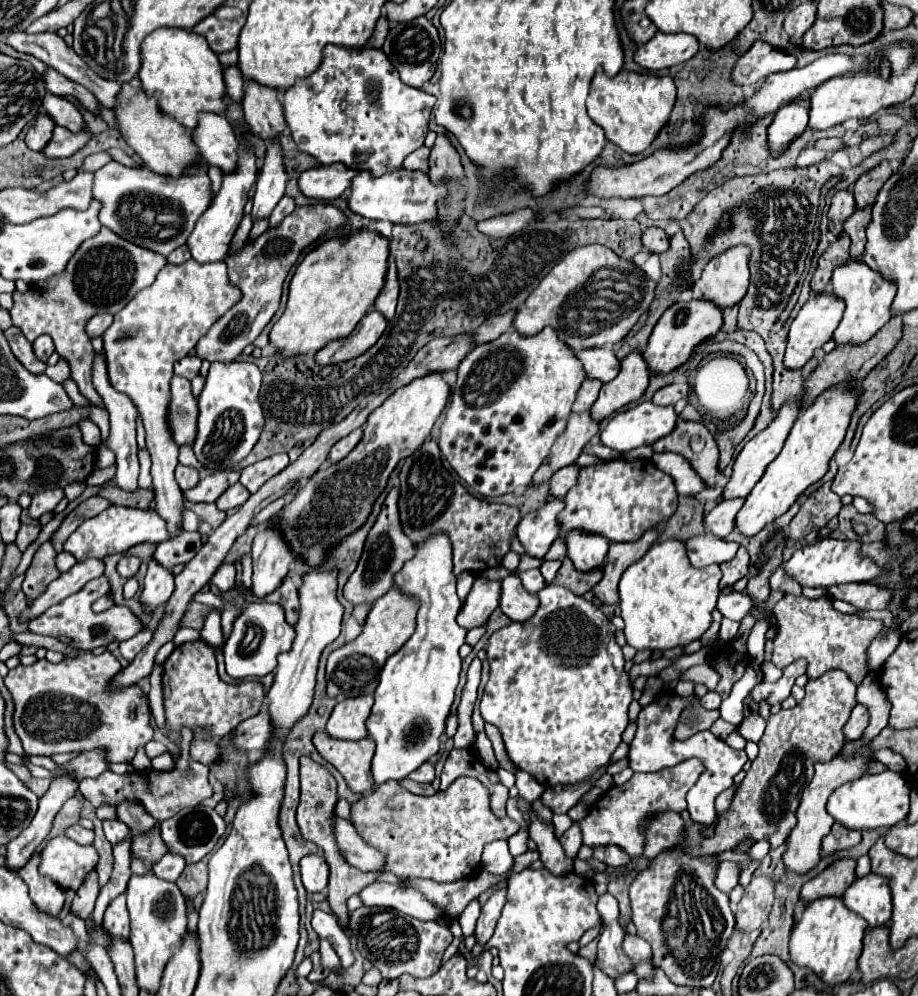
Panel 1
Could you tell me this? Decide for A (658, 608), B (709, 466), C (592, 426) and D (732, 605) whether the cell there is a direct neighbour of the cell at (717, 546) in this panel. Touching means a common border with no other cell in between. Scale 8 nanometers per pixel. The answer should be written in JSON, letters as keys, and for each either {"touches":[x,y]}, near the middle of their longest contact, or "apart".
{"A":{"touches":[690,561]},"B":"apart","C":"apart","D":"apart"}

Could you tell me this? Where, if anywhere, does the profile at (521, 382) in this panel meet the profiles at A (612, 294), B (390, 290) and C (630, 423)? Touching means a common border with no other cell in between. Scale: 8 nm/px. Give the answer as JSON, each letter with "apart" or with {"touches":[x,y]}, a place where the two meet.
{"A":{"touches":[559,339]},"B":"apart","C":"apart"}

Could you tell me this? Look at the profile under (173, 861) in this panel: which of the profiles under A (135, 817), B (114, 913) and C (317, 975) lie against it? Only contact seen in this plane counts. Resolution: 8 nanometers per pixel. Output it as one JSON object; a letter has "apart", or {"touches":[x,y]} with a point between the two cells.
{"A":"apart","B":"apart","C":"apart"}

